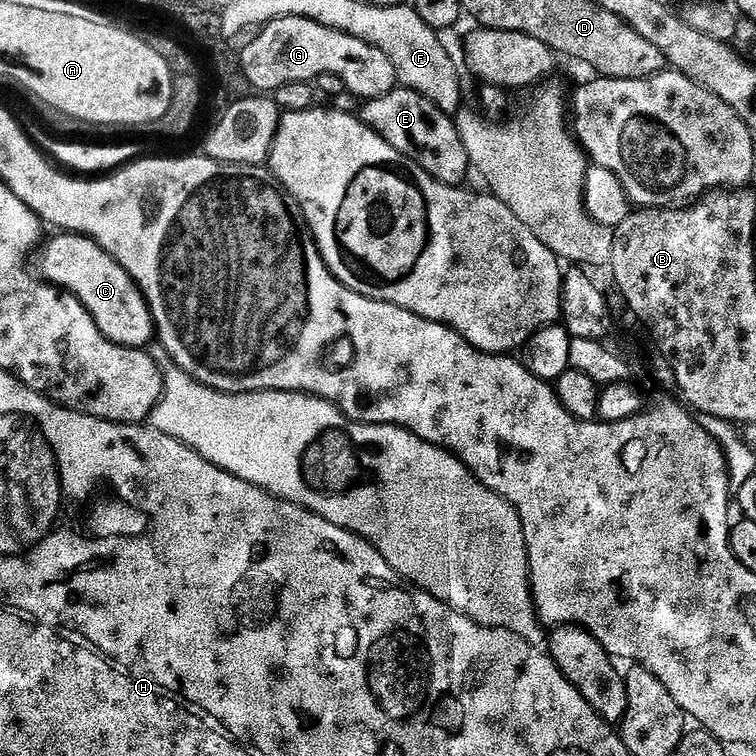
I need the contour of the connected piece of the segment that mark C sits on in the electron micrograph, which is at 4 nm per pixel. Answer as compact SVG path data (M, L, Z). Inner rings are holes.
M56 234L50 240L42 248L44 257L40 260L39 275L47 283L79 298L110 342L133 350L147 349L154 340L152 311L128 271L89 236Z

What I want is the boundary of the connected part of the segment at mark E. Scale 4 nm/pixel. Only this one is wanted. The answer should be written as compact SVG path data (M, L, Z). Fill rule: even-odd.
M397 86L390 94L367 101L363 108L364 123L372 125L373 130L383 140L394 146L394 150L398 150L410 160L415 160L434 179L441 180L444 184L460 186L465 183L464 171L469 171L470 168L466 146L462 146L456 120L443 113L434 102L406 87Z

